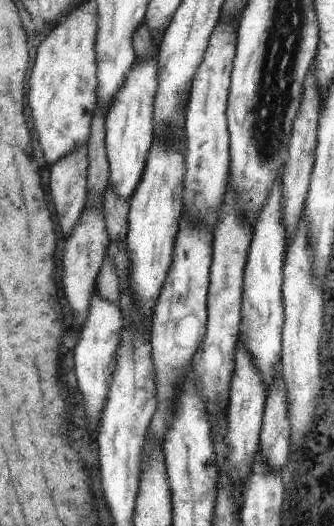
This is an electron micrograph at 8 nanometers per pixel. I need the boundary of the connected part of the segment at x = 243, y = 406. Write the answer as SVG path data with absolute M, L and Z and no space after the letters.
M239 340L235 353L235 373L233 373L231 379L231 399L226 409L228 453L224 466L230 477L233 477L233 485L239 483L239 479L244 484L244 479L252 468L252 461L260 452L260 429L263 427L266 393L267 389L262 373L258 370L248 349Z

